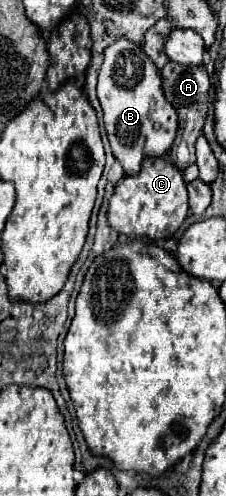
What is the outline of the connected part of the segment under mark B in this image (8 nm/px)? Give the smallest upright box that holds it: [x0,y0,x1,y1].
[97,38,177,174]

